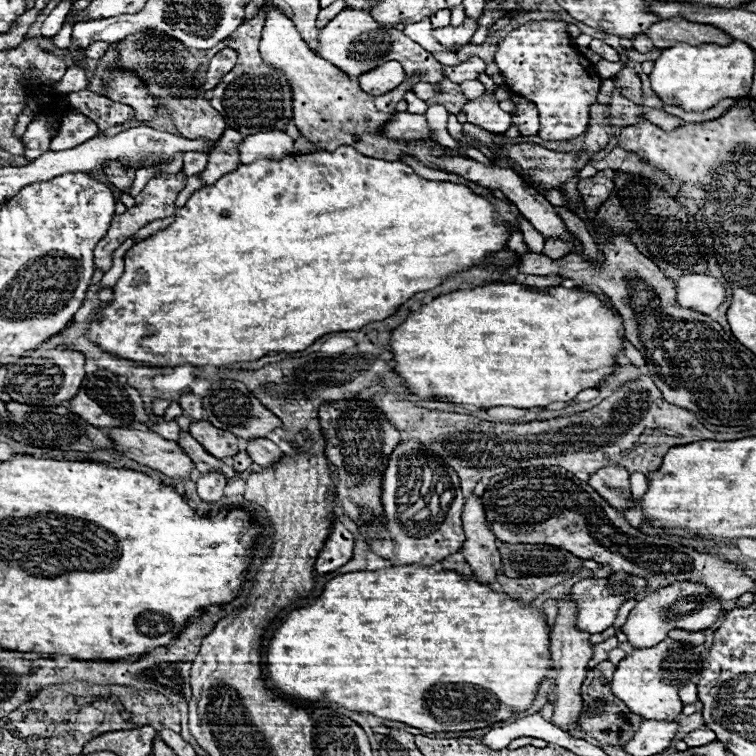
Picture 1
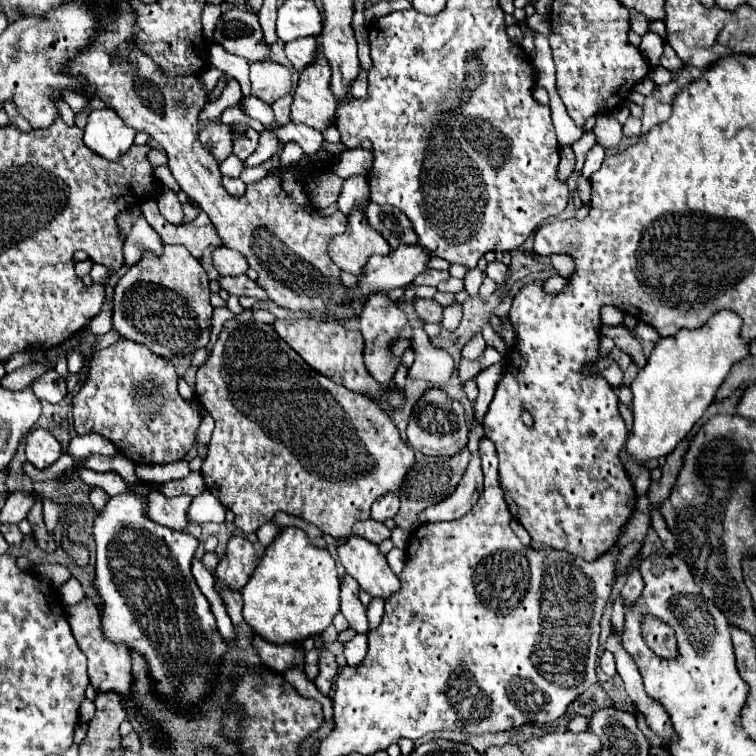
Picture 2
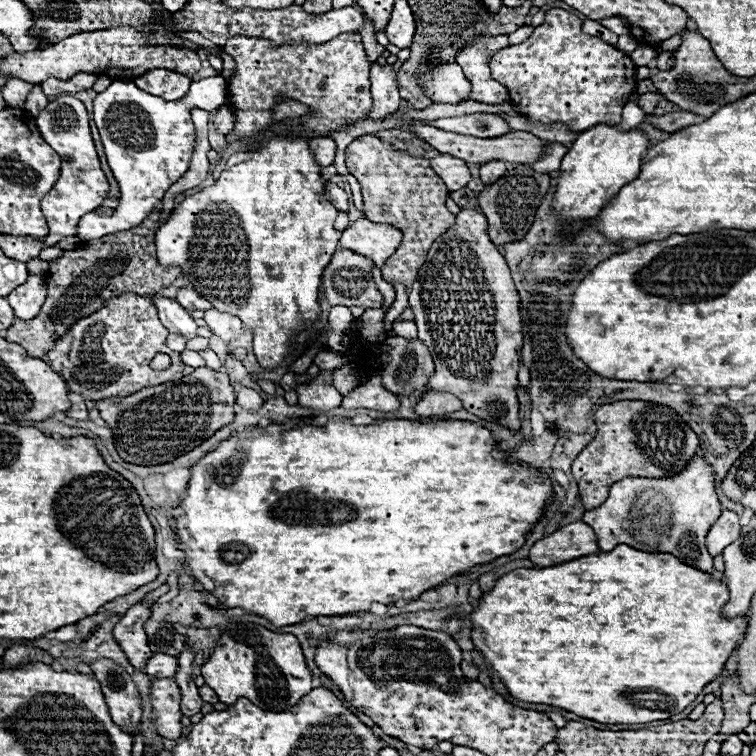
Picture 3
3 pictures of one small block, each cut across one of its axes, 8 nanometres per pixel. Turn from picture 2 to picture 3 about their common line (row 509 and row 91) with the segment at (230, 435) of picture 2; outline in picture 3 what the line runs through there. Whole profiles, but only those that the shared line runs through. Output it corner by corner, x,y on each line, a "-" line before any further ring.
358,32
336,36
324,44
292,46
274,46
264,38
234,36
222,46
222,50
236,62
230,84
226,86
226,98
234,114
234,128
230,134
240,142
254,144
268,130
268,126
278,124
272,116
274,108
280,104
276,100
280,94
310,108
308,114
298,118
298,130
292,132
302,138
330,136
332,132
368,120
370,116
370,62

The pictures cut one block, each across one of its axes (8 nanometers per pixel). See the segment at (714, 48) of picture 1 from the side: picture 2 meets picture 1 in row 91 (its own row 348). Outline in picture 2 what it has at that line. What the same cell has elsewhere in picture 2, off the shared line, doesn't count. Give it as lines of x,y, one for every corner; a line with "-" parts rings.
720,310
700,328
684,328
676,336
658,338
646,366
630,386
634,394
634,432
626,448
634,462
626,462
624,468
636,494
646,494
650,486
650,472
644,466
646,460
666,456
676,448
712,404
730,368
750,354
750,344
740,336
740,330
742,318
736,312

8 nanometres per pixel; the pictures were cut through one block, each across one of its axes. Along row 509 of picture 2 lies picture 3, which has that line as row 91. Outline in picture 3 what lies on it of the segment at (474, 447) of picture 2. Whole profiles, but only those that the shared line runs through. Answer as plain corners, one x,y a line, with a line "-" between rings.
446,62
438,66
420,66
422,86
434,102
458,104
470,98
470,82
466,80
462,68
456,62

